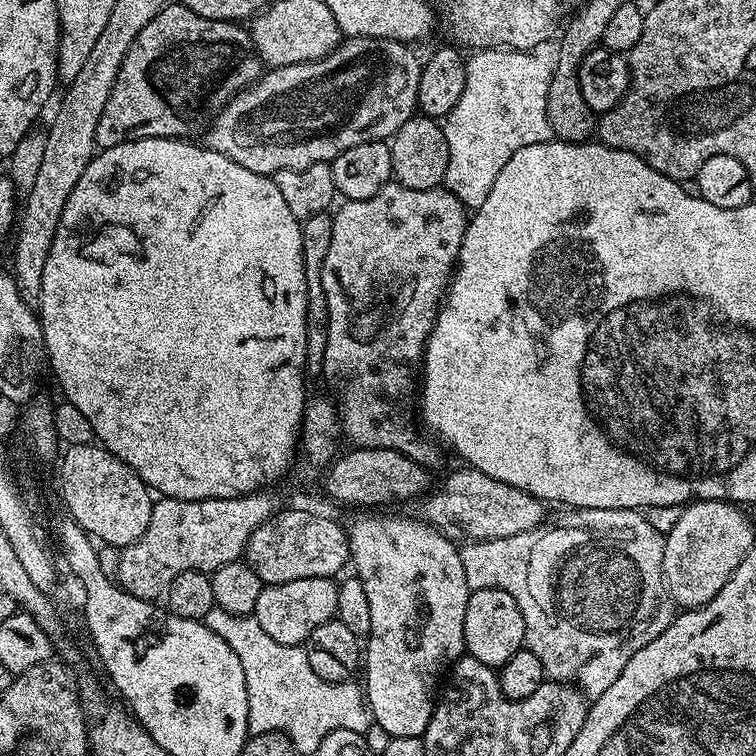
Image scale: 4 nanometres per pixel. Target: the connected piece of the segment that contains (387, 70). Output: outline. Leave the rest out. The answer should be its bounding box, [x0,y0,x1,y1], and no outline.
[206,36,422,177]

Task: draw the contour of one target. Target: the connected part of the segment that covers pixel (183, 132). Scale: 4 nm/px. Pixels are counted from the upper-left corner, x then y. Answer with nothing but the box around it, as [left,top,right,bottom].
[97,2,252,149]

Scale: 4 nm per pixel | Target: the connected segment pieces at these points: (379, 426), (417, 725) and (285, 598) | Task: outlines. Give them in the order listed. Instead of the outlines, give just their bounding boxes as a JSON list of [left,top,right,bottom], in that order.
[[322,182,470,461],[348,516,470,738],[254,578,340,646]]

